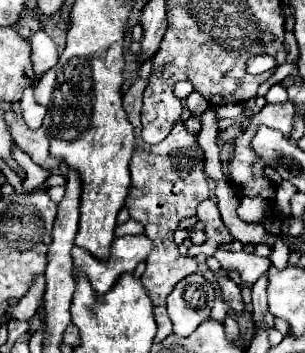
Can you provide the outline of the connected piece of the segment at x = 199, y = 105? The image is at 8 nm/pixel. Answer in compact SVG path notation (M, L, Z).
M192 92L192 96L186 100L186 106L188 106L188 110L192 112L192 116L202 116L202 114L208 110L210 104L202 98L202 94Z

